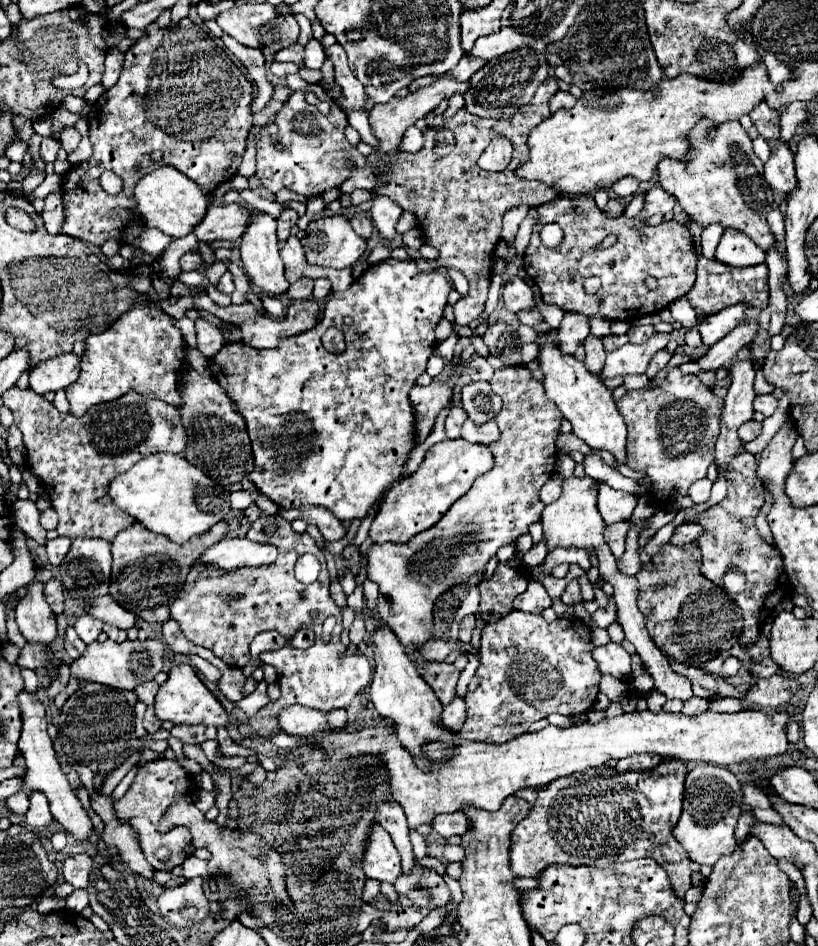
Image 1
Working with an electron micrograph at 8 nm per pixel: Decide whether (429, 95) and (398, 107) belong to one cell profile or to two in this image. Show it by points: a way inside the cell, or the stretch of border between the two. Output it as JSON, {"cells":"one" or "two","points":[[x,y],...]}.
{"cells":"one","points":[[413,107]]}

